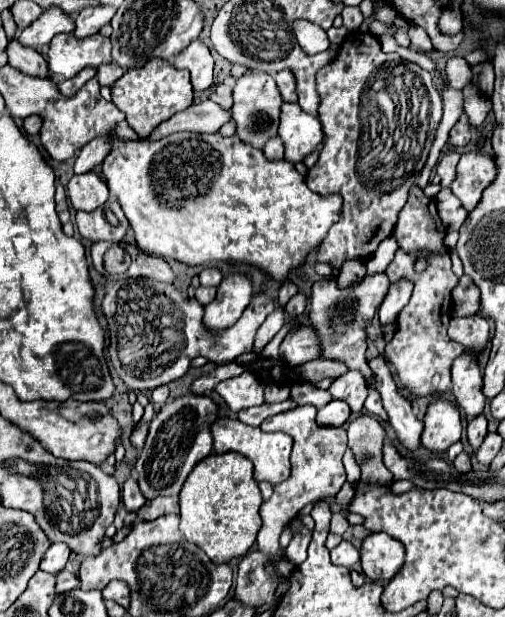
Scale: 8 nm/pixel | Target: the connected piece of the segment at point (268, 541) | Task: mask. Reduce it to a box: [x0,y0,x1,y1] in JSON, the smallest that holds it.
[256,405,346,577]

